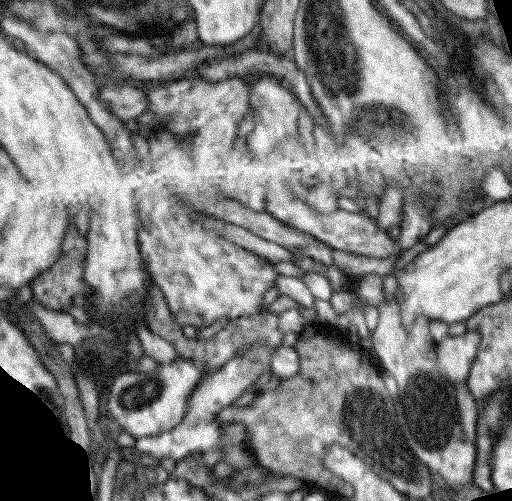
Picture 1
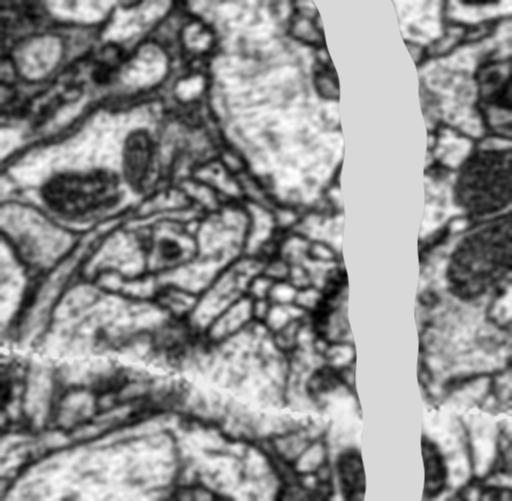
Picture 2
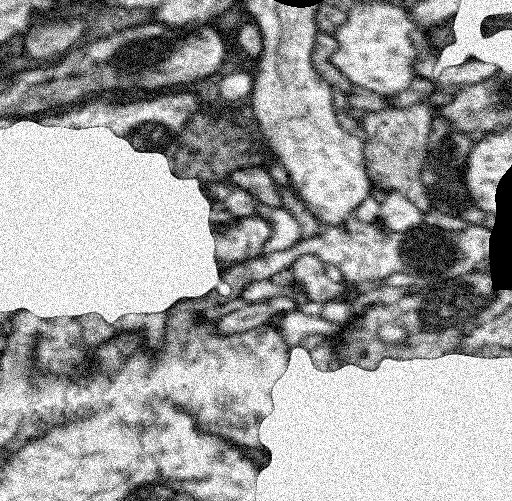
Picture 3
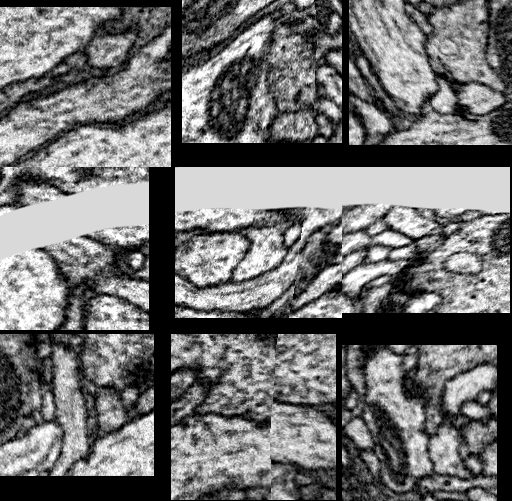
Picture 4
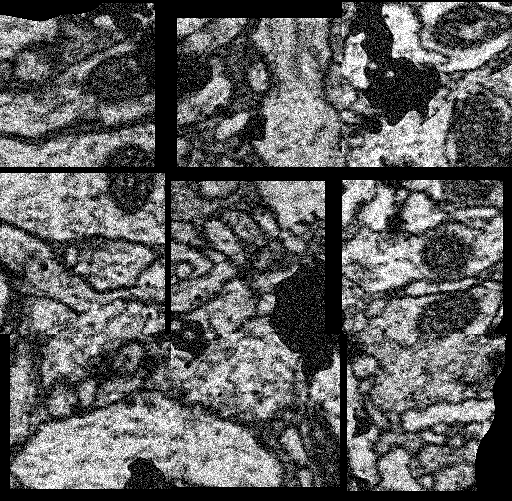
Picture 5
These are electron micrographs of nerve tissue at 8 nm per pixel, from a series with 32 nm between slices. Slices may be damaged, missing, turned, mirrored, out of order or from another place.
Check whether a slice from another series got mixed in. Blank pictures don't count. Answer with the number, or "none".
none

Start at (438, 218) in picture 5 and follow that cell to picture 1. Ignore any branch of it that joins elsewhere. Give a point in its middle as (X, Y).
(456, 360)

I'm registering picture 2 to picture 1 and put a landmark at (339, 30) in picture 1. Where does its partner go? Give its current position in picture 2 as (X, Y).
(77, 178)

